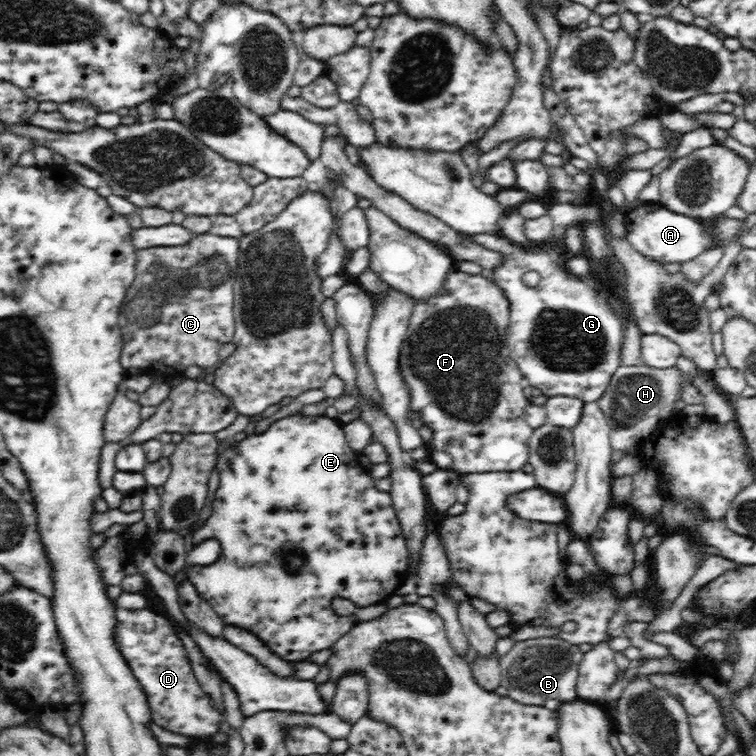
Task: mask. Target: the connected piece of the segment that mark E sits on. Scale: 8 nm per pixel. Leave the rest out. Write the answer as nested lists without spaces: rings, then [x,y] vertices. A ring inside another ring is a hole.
[[[294,414],[282,420],[276,420],[274,424],[270,424],[270,428],[264,434],[254,432],[244,436],[242,440],[227,447],[223,453],[218,455],[215,468],[219,473],[219,487],[212,501],[211,515],[197,531],[190,531],[189,535],[194,547],[204,540],[214,538],[221,544],[221,554],[216,562],[208,563],[206,566],[197,563],[186,565],[184,571],[187,573],[187,580],[194,585],[200,596],[210,603],[211,608],[215,610],[225,625],[250,630],[252,634],[258,636],[258,640],[260,638],[264,640],[263,644],[270,649],[270,652],[288,662],[307,660],[314,652],[331,648],[347,631],[360,622],[356,615],[341,616],[334,612],[332,600],[336,596],[346,598],[356,606],[366,608],[371,604],[384,603],[398,587],[403,585],[408,576],[409,546],[401,530],[400,518],[397,518],[397,511],[393,506],[392,495],[374,486],[375,480],[368,476],[366,470],[360,468],[359,456],[360,453],[348,444],[344,429],[340,428],[338,422],[334,422],[332,417],[318,416],[316,422],[312,422],[312,418]]]

